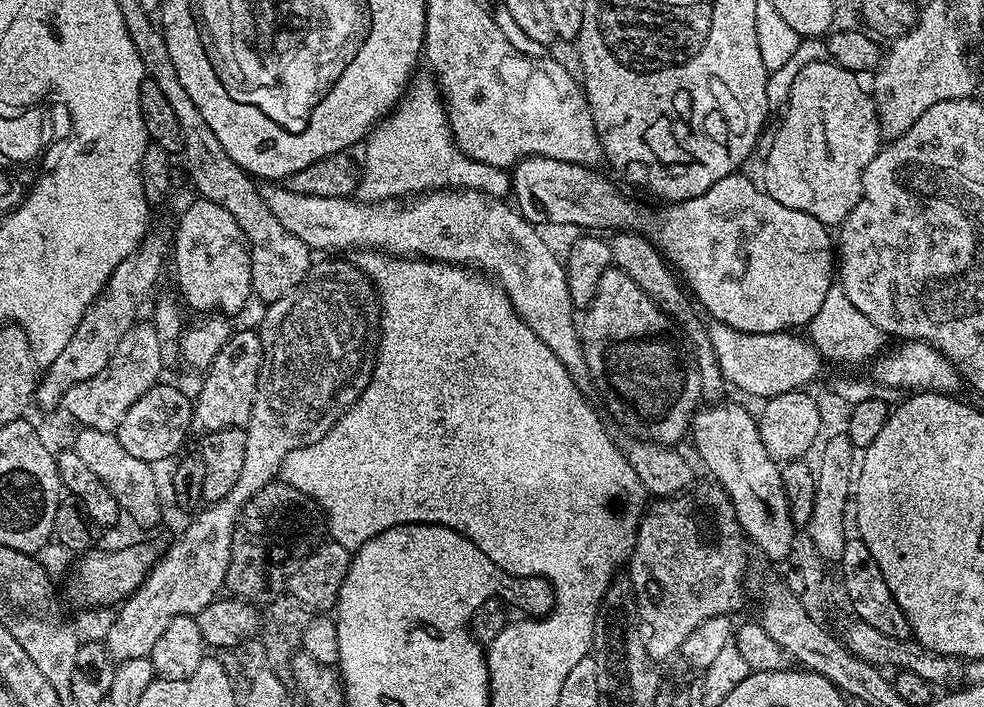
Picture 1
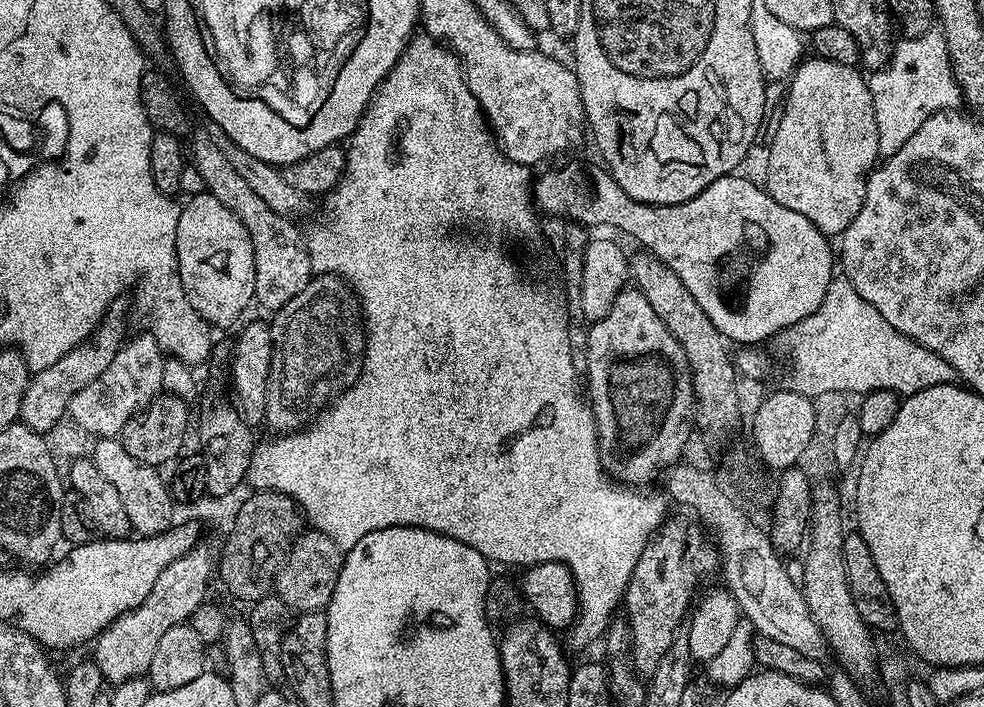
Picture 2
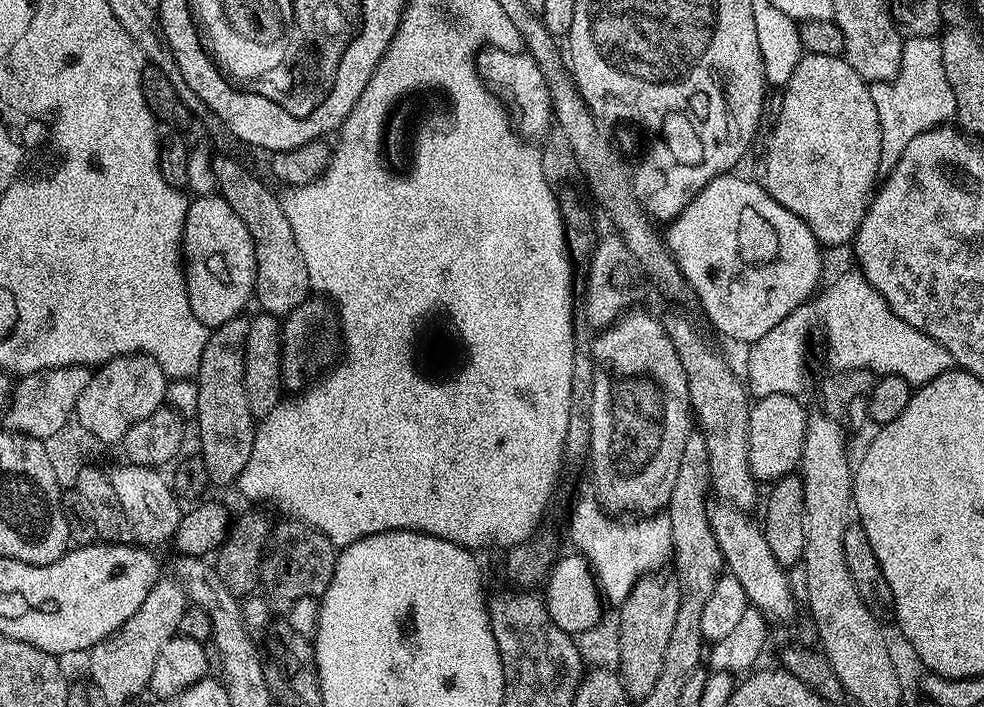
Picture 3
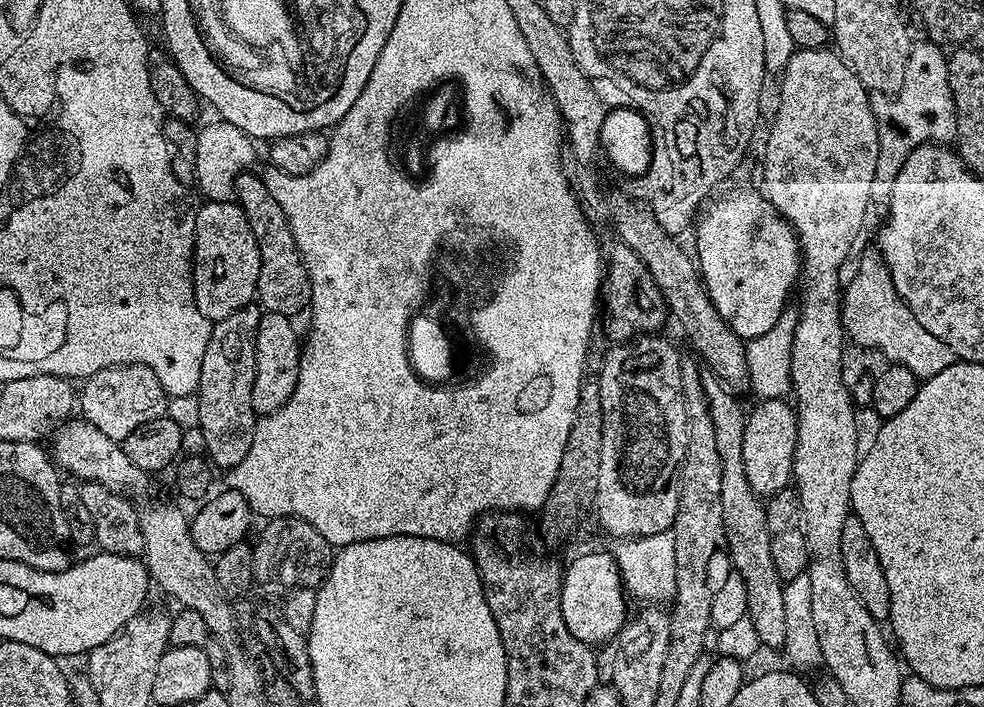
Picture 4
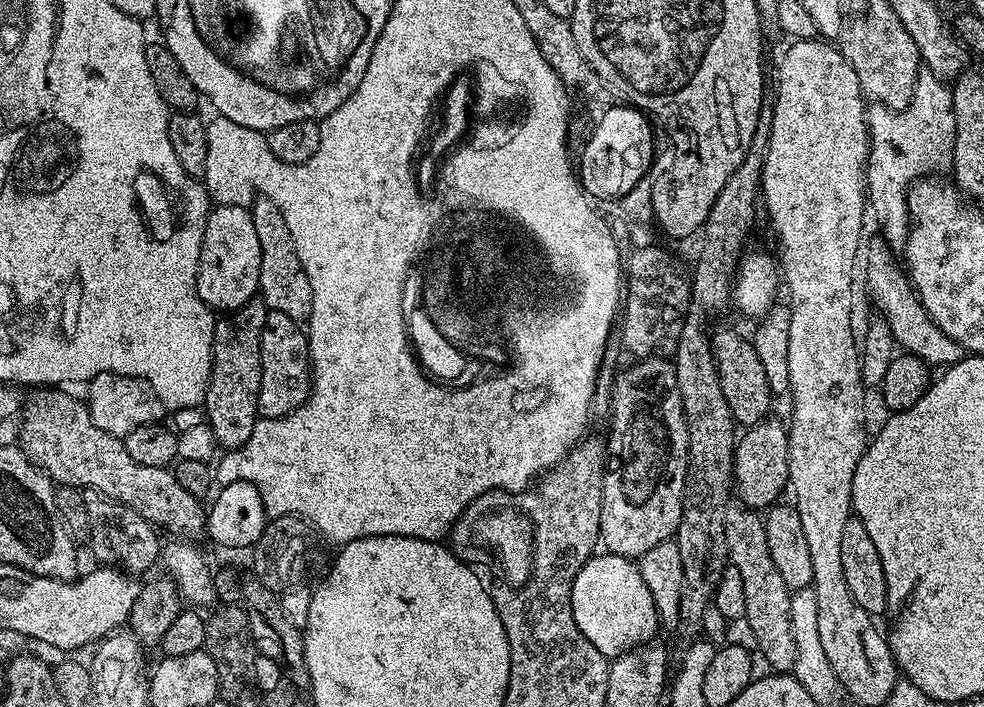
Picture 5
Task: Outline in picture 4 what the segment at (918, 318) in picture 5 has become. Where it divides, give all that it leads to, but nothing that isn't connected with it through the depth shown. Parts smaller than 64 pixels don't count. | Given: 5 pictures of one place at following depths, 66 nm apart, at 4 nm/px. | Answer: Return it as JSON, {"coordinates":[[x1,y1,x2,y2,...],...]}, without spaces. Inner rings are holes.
{"coordinates":[[872,250,868,256,868,269,858,273,852,280,850,332,851,335,852,332,856,335,858,343,865,344,868,348,877,348,885,356,885,361,906,366,906,370,914,370,914,374,920,377,921,381,934,378,934,374,942,374,942,370,946,370,946,366,957,363,958,360,954,350,950,350,950,346,946,346,946,342,934,338,934,334,930,334,930,330,926,330,926,326,922,326,922,322,918,322,918,318,914,318,914,314,905,306,898,290,894,290,894,282,890,278,890,270,886,266,886,262,876,250]]}

